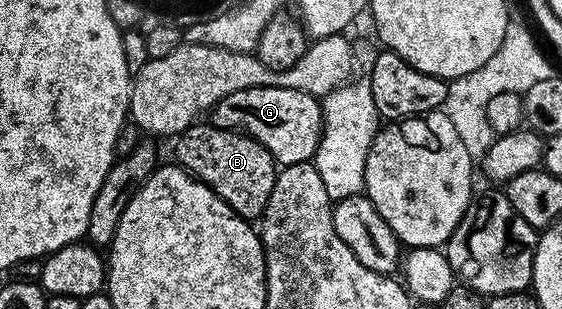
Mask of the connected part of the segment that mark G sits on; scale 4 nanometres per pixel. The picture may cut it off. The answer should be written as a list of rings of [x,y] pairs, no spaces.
[[[276,86],[236,90],[236,94],[228,94],[228,98],[210,109],[208,120],[217,128],[244,130],[246,135],[266,147],[278,166],[313,161],[322,137],[322,106],[319,97]]]

